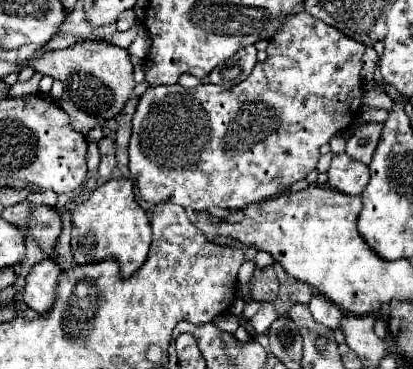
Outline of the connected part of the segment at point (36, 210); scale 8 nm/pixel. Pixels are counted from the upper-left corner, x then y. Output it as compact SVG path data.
M33 206L23 234L27 238L33 238L47 258L55 260L55 244L61 234L61 218L57 210L51 206Z

